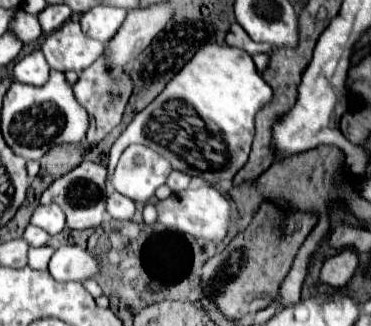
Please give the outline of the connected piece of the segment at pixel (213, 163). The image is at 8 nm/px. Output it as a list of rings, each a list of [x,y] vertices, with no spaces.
[[[206,45],[202,47],[202,51],[194,55],[194,59],[190,59],[190,63],[186,63],[186,67],[182,67],[182,71],[178,71],[178,75],[174,75],[174,79],[166,85],[162,95],[158,95],[158,99],[154,99],[150,107],[146,107],[132,119],[126,131],[112,145],[108,171],[112,175],[118,157],[128,145],[142,143],[160,153],[162,157],[166,157],[172,169],[176,171],[182,171],[192,177],[202,177],[208,183],[232,181],[234,175],[248,161],[250,145],[254,139],[254,117],[260,109],[264,109],[272,101],[272,97],[274,93],[270,85],[262,79],[252,57],[246,51],[228,45]]]

